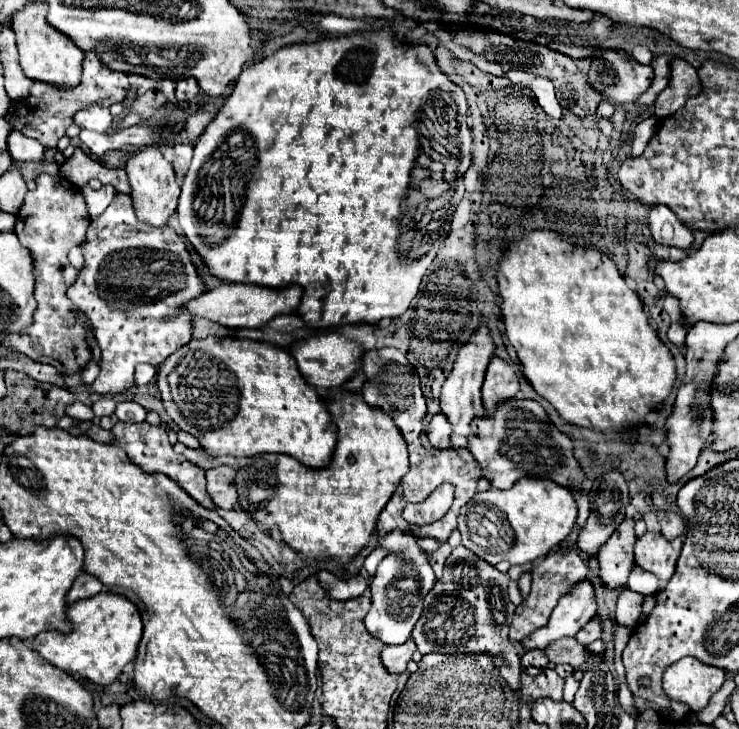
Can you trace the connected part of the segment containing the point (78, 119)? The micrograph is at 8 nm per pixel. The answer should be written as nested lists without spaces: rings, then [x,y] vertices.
[[[87,106],[83,110],[79,110],[75,114],[75,124],[79,128],[85,128],[85,130],[93,130],[93,132],[107,132],[111,128],[111,122],[113,122],[113,116],[109,112],[109,108],[103,108],[103,106]]]

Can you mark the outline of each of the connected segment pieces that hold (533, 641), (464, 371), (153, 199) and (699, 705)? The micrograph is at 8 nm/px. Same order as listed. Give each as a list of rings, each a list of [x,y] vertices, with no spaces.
[[[589,580],[577,582],[569,594],[565,594],[555,606],[551,620],[545,628],[531,634],[527,642],[523,642],[525,650],[541,648],[553,642],[555,638],[575,636],[585,622],[589,622],[597,612],[597,594],[595,586]]]
[[[479,324],[477,330],[471,334],[471,338],[459,346],[457,358],[453,362],[453,370],[449,372],[447,380],[443,382],[441,388],[441,412],[449,418],[453,424],[453,434],[451,434],[451,446],[453,448],[465,448],[467,446],[467,436],[469,436],[469,422],[475,418],[475,414],[483,414],[483,402],[481,402],[481,384],[485,376],[485,368],[489,364],[491,354],[495,352],[493,338],[489,334],[487,324]]]
[[[125,146],[121,152],[127,154],[127,176],[129,184],[133,190],[133,200],[135,200],[135,214],[141,222],[147,222],[151,226],[163,226],[167,224],[167,218],[175,212],[177,208],[177,198],[181,194],[181,186],[177,182],[177,176],[173,172],[171,162],[165,160],[161,150],[157,148],[135,148],[135,146]]]
[[[687,656],[667,668],[663,676],[663,690],[671,700],[687,704],[693,712],[701,712],[723,682],[723,668],[703,664]]]

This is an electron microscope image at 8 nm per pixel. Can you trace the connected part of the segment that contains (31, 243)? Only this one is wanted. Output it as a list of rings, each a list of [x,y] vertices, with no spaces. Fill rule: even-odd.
[[[39,174],[37,188],[25,196],[15,224],[15,234],[19,242],[27,250],[31,250],[35,258],[35,298],[39,306],[35,310],[35,322],[31,324],[31,330],[25,330],[23,334],[11,334],[11,338],[7,338],[7,342],[3,344],[37,362],[55,366],[61,374],[75,374],[83,370],[89,360],[89,342],[85,336],[85,326],[75,316],[75,306],[67,298],[67,288],[75,280],[75,274],[79,274],[69,264],[67,254],[69,248],[83,242],[87,222],[89,214],[81,190],[61,176]]]

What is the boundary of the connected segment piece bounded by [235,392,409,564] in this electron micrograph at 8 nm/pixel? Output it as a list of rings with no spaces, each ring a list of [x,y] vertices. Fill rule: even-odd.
[[[343,392],[339,398],[323,398],[323,402],[337,426],[337,446],[327,468],[313,470],[289,454],[257,454],[247,458],[245,466],[237,470],[235,484],[239,490],[241,506],[253,514],[265,532],[277,526],[281,540],[285,540],[305,558],[327,556],[339,564],[347,564],[363,546],[367,546],[379,512],[399,486],[403,474],[407,474],[407,444],[395,422],[379,406],[369,406],[359,392]]]

